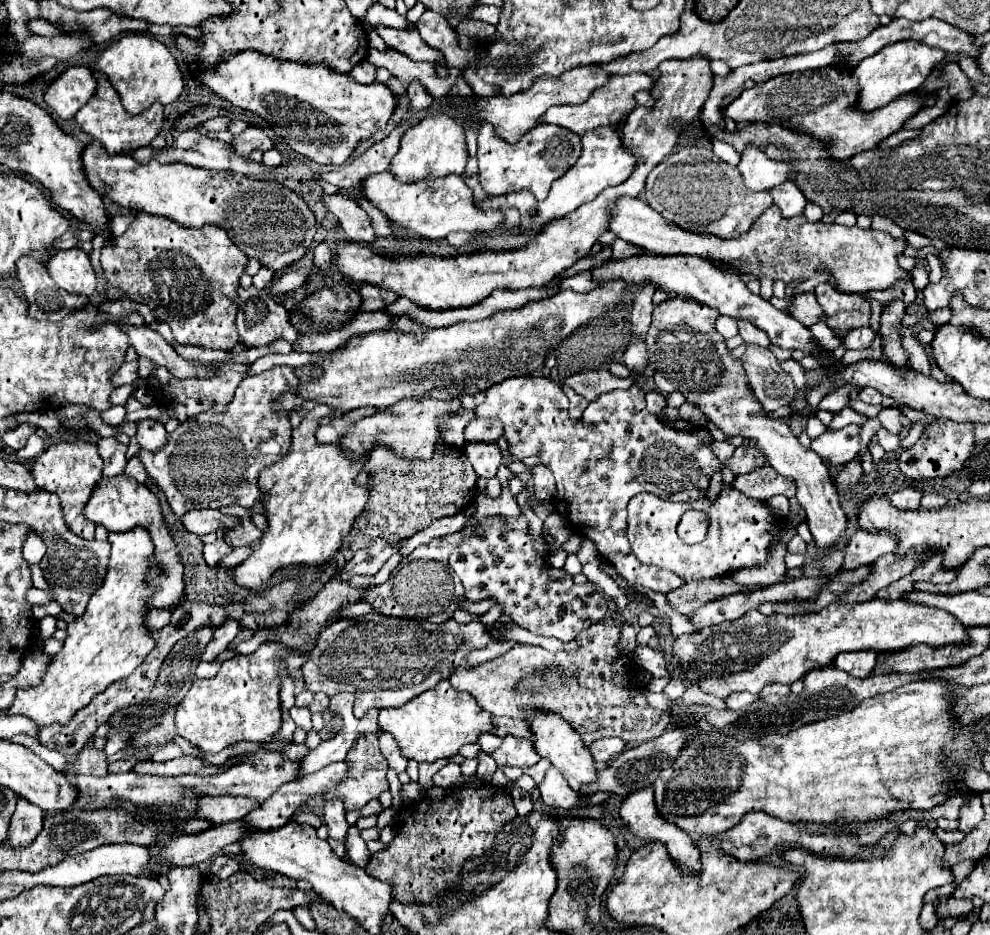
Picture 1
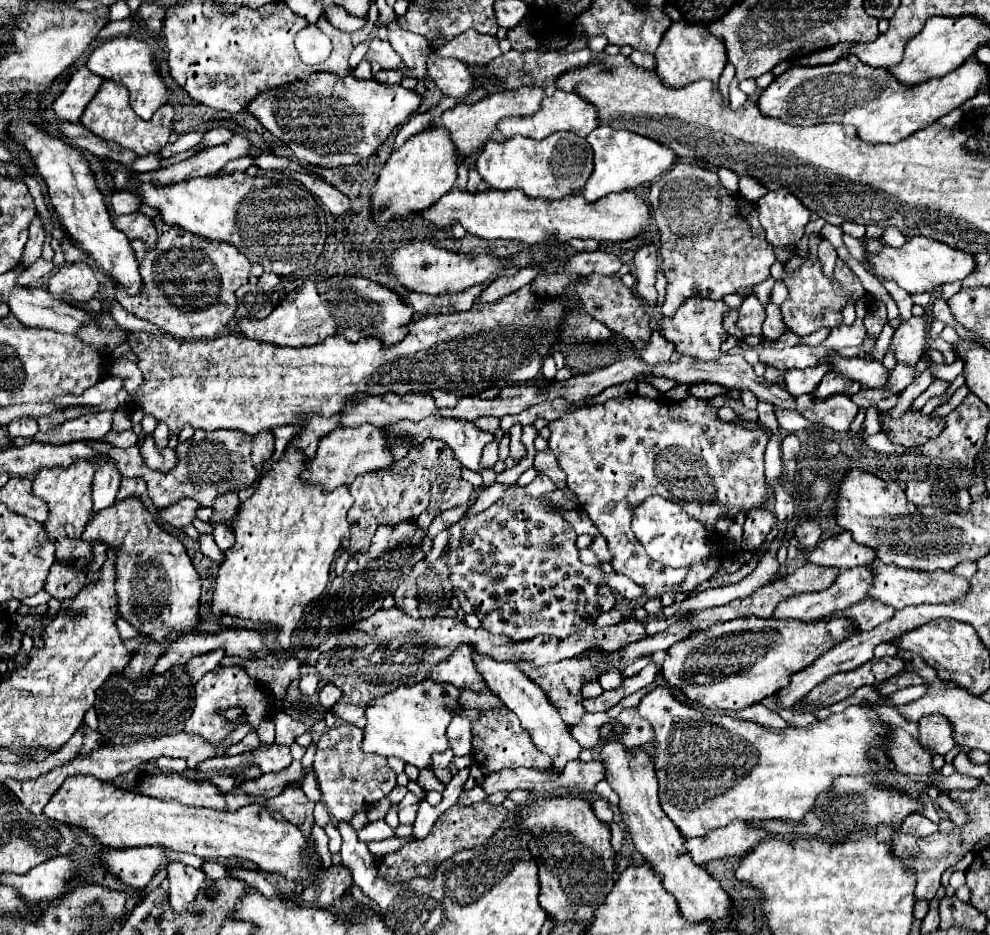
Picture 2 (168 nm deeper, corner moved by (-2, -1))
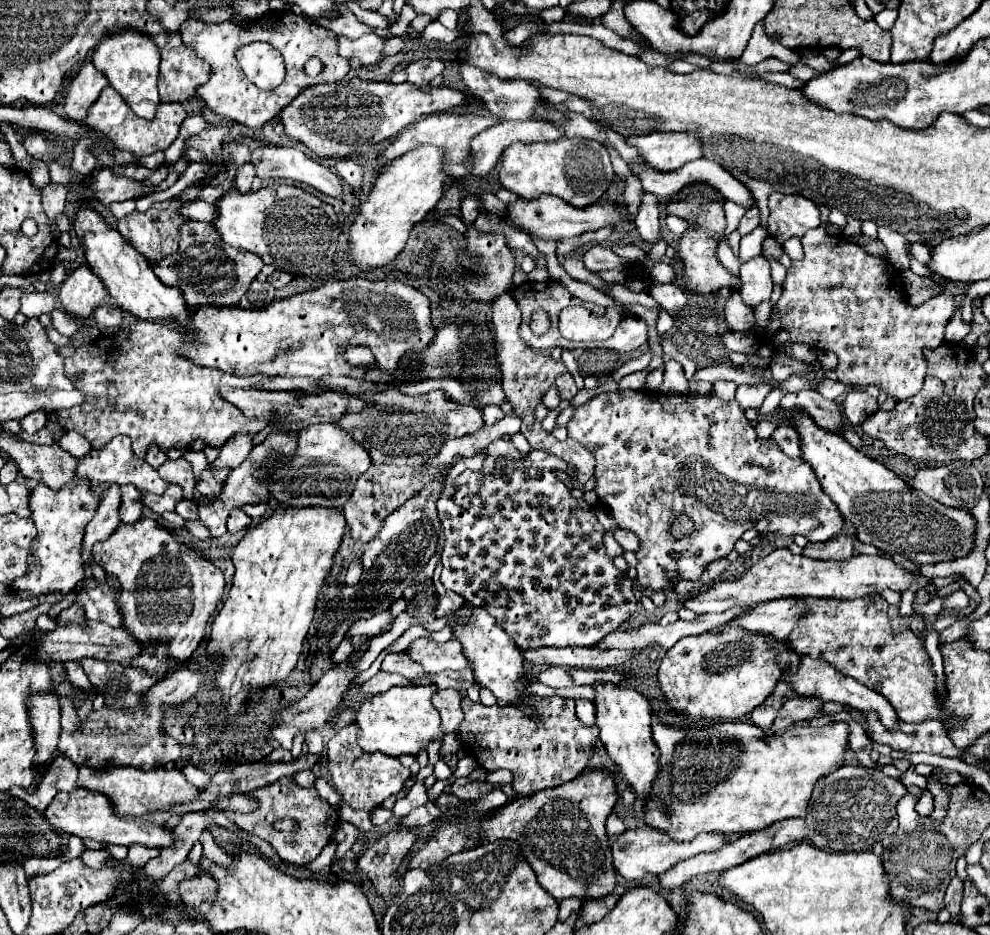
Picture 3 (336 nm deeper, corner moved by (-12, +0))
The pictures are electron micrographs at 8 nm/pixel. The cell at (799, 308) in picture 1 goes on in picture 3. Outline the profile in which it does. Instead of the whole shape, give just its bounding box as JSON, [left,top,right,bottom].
[760,227,960,401]

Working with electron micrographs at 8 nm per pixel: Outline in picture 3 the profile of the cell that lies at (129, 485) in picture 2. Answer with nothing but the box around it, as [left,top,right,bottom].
[120,485,142,523]

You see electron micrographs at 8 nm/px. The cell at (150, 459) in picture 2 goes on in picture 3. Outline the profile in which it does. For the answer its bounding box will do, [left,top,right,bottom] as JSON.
[158,459,194,499]

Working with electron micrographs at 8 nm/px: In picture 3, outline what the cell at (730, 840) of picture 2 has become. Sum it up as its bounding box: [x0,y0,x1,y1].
[612,827,726,881]

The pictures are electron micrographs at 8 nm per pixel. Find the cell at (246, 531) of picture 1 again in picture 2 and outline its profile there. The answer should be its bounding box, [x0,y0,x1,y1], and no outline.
[212,494,238,524]

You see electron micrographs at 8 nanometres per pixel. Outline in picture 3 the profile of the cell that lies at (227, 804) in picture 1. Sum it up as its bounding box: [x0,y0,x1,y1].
[78,765,202,817]

